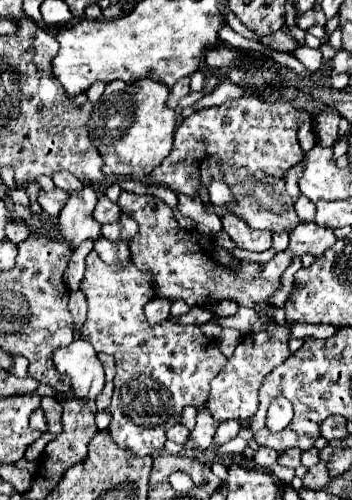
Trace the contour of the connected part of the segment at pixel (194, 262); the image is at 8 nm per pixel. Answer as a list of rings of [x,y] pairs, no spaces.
[[[122,192],[118,198],[118,206],[138,222],[140,230],[130,242],[132,262],[140,270],[148,270],[152,274],[156,296],[170,302],[186,300],[190,306],[212,306],[220,300],[234,300],[240,306],[264,310],[270,304],[268,298],[274,296],[274,292],[282,286],[282,272],[292,264],[294,258],[302,258],[304,254],[320,258],[324,250],[328,250],[336,242],[332,230],[316,226],[314,222],[300,224],[292,232],[294,244],[288,250],[278,252],[270,262],[240,262],[216,242],[212,242],[212,238],[204,238],[202,234],[180,228],[174,220],[172,210],[154,196],[136,196],[130,192]]]

